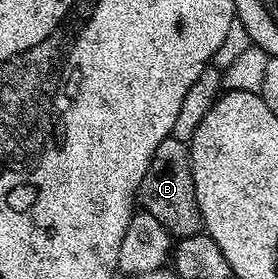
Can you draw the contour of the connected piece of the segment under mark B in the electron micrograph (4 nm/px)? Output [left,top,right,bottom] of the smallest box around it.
[137,136,203,239]

